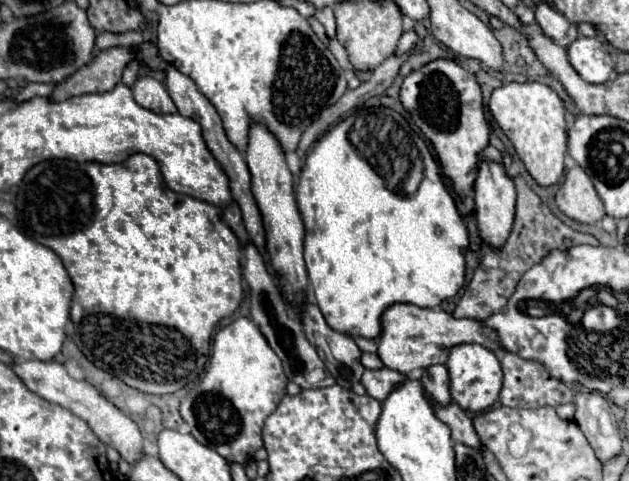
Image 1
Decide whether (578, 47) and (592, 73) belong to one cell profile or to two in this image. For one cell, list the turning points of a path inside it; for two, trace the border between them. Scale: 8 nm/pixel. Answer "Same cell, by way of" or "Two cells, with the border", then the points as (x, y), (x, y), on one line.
Same cell, by way of (595, 74)

